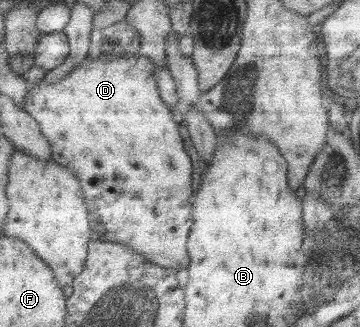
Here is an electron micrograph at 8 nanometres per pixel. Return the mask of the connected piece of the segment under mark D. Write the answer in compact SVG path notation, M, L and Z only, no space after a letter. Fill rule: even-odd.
M132 50L125 56L120 56L112 60L92 60L86 57L69 74L60 78L57 82L47 84L45 81L37 81L30 84L28 93L24 97L21 109L23 109L38 125L40 134L46 139L50 146L50 159L61 164L62 167L69 169L78 179L82 192L82 201L86 205L89 225L92 231L99 236L104 236L106 241L116 244L122 244L132 249L134 252L142 255L144 260L158 265L160 268L171 268L175 271L182 270L188 266L189 258L186 252L186 239L188 231L192 225L192 204L188 198L192 195L190 187L190 174L192 162L188 160L186 152L182 150L182 137L178 133L178 124L172 120L172 114L168 106L160 100L156 84L153 78L153 64L144 56L138 53L138 50Z

